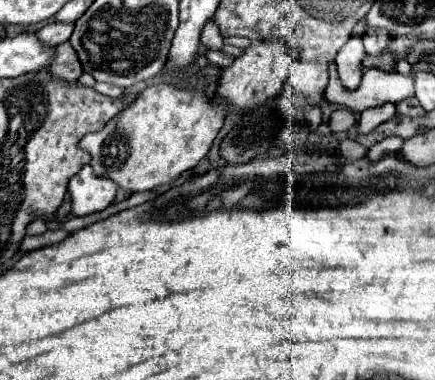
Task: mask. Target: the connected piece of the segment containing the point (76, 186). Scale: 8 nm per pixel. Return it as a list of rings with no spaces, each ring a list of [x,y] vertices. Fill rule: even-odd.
[[[89,164],[81,166],[81,170],[69,180],[67,190],[73,200],[75,216],[87,216],[91,212],[99,212],[107,208],[113,198],[117,184],[109,178],[101,178],[93,172]]]

